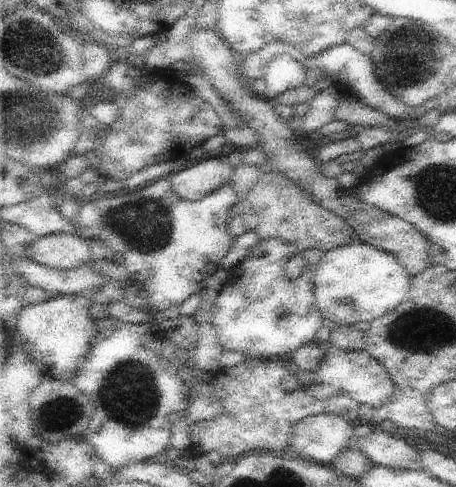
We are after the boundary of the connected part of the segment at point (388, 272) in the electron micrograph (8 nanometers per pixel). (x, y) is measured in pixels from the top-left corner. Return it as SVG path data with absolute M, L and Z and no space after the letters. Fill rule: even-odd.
M358 240L323 253L314 275L313 295L325 322L370 322L392 312L408 294L412 279L389 252Z

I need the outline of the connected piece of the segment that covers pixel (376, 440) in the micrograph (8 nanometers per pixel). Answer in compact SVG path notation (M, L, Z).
M380 428L357 438L357 443L360 450L373 458L376 465L404 470L422 469L419 466L419 450L412 448L404 439L384 433Z

